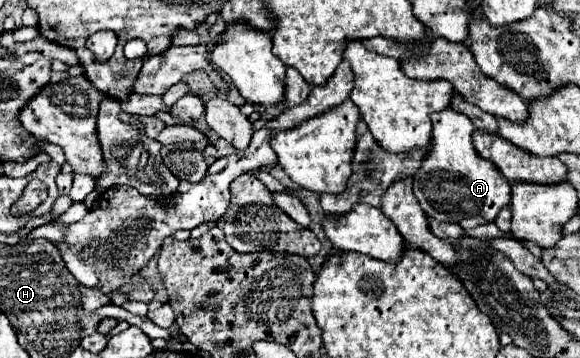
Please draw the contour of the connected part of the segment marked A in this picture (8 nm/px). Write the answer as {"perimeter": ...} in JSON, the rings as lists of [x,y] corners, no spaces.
{"perimeter":[[[445,109],[431,115],[433,139],[427,157],[415,171],[413,193],[427,217],[437,221],[457,223],[463,229],[473,229],[477,225],[493,223],[503,207],[511,203],[511,183],[491,165],[483,161],[471,143],[475,127],[467,117]]]}

